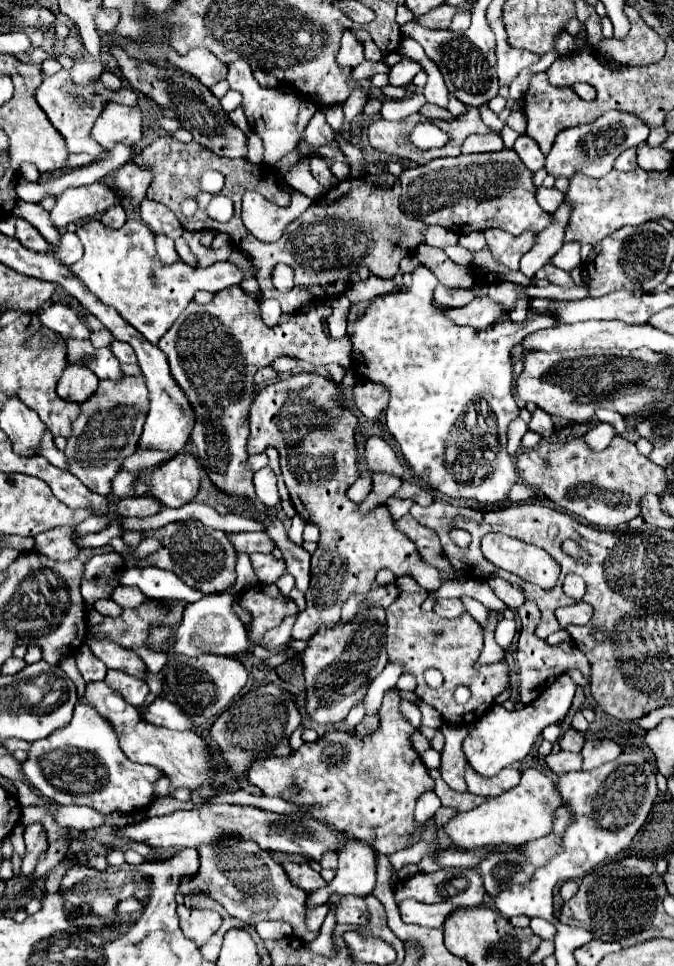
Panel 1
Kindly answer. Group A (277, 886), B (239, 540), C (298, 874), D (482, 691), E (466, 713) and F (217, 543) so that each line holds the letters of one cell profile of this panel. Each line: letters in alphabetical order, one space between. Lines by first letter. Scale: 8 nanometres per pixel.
A
B
C
D E
F

